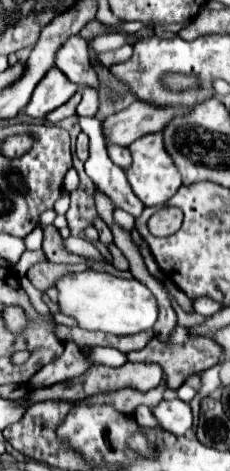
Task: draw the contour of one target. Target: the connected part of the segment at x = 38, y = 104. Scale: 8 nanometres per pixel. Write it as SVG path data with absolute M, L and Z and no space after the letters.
M54 68L36 86L28 106L24 108L24 114L30 116L30 118L38 118L40 120L48 112L52 112L54 108L58 108L64 102L68 102L76 90L78 90L78 86L74 86L58 68Z

